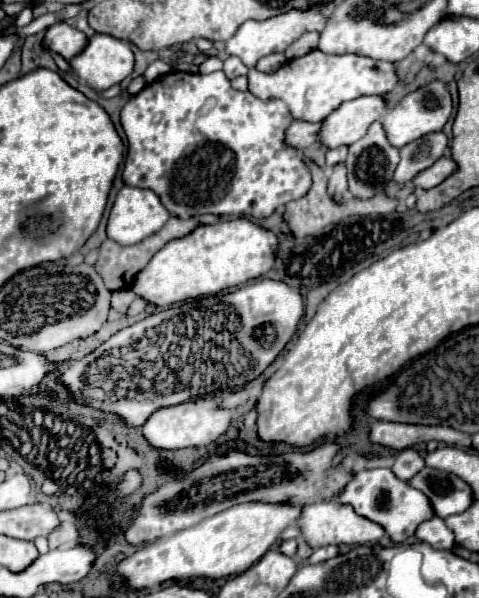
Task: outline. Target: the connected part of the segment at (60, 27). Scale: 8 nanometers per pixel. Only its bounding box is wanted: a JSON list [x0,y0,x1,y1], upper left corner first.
[43,21,87,61]

